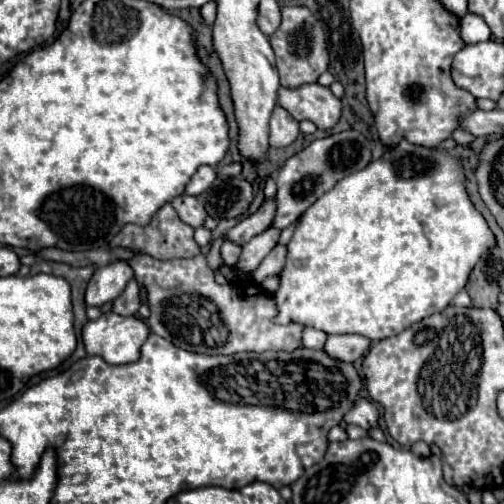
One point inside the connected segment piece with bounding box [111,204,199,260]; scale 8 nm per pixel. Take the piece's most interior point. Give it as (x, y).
(166, 237)

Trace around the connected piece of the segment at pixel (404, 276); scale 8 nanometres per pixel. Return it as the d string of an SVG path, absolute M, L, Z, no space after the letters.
M401 140L397 148L391 148L379 160L369 162L367 168L353 172L351 176L345 176L343 180L339 180L339 184L335 184L333 190L329 190L327 194L317 198L301 214L299 224L295 226L293 238L287 244L287 260L285 260L285 268L279 276L279 290L273 294L273 298L277 302L277 310L279 310L277 322L279 324L295 322L301 326L311 326L311 328L323 330L325 334L359 334L373 342L395 336L399 332L411 328L425 316L431 316L435 310L441 312L445 306L449 306L453 296L467 284L467 278L469 278L471 268L475 266L475 260L479 260L479 256L493 244L495 244L493 232L489 230L485 218L475 210L475 206L471 204L471 200L465 192L463 172L461 172L461 166L457 164L457 160L451 158L449 154L445 154L443 150L423 148L423 146L415 146L407 140Z

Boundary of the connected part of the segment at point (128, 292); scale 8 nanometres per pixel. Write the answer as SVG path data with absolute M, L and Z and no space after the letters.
M131 280L125 288L125 292L113 302L113 312L121 316L135 316L141 306L141 296L139 296L139 284L137 280Z

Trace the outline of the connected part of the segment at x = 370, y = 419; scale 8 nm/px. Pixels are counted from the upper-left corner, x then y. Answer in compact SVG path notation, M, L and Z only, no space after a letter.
M357 398L351 410L345 414L347 424L357 424L365 430L371 426L377 426L377 420L379 420L379 412L367 398Z

